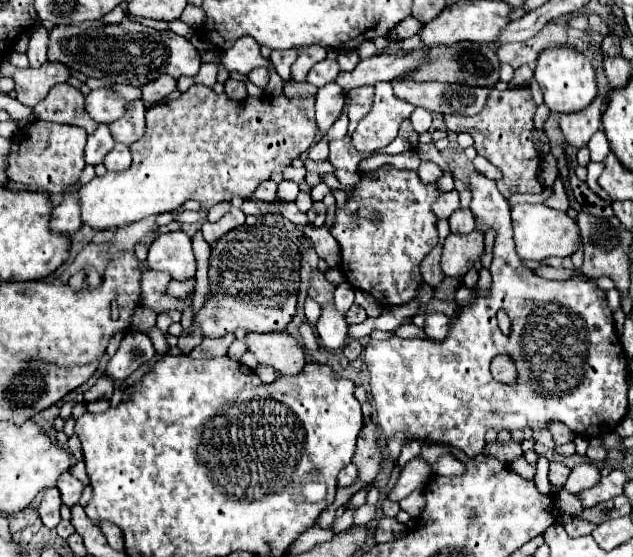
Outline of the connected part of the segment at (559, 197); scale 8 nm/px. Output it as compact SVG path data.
M558 177L556 183L554 183L554 195L552 195L550 199L546 199L544 203L546 203L546 205L552 205L554 209L562 209L562 211L568 211L568 209L570 209L570 201L568 201L568 197L566 197L566 193L564 193L562 179L560 179L560 177Z

